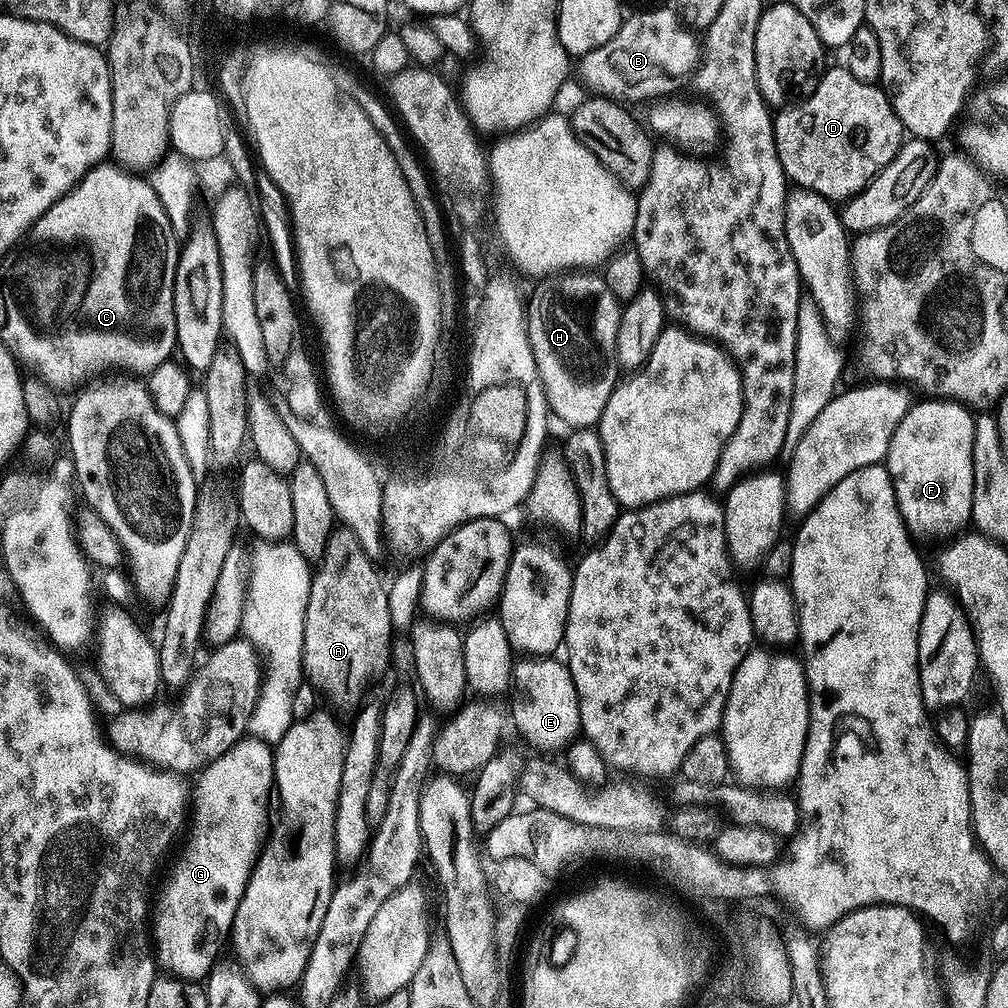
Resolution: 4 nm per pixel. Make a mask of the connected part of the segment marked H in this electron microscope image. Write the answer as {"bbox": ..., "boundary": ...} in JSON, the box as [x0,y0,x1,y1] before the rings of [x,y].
{"bbox":[526,270,621,430],"boundary":[[[569,270],[541,279],[537,284],[540,285],[533,290],[532,297],[526,300],[526,323],[532,347],[531,363],[536,364],[536,372],[540,375],[538,383],[544,390],[549,413],[569,424],[567,427],[572,430],[599,425],[602,410],[606,410],[606,402],[610,402],[610,394],[618,383],[616,343],[621,301],[610,294],[603,275],[588,270]]]}

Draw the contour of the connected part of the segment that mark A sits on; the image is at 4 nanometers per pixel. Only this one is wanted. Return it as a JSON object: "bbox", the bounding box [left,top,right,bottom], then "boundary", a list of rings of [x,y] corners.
{"bbox":[302,526,394,714],"boundary":[[[343,526],[332,531],[324,557],[312,577],[304,619],[302,662],[307,683],[311,684],[323,699],[325,696],[334,707],[350,712],[349,714],[355,713],[365,703],[364,695],[367,694],[368,687],[387,668],[389,671],[392,664],[394,633],[390,622],[388,589],[385,581],[380,581],[380,576],[372,563],[373,557],[368,556],[366,550],[362,550],[358,538],[354,538],[352,531]]]}

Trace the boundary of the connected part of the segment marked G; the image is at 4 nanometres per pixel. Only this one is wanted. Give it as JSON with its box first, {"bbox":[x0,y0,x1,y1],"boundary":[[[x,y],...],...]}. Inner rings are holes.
{"bbox":[150,738,276,982],"boundary":[[[242,738],[218,759],[206,765],[195,780],[196,789],[193,787],[190,792],[188,841],[185,842],[180,857],[173,862],[172,873],[161,886],[156,900],[154,896],[154,907],[150,912],[150,932],[154,937],[154,955],[159,967],[177,980],[200,982],[211,974],[221,959],[220,951],[226,948],[238,902],[242,902],[248,880],[262,856],[262,849],[269,835],[268,803],[272,796],[274,800],[276,782],[273,749],[260,739]]]}

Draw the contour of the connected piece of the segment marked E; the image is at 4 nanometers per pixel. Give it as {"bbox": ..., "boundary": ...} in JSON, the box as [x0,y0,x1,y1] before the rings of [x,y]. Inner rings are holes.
{"bbox":[510,657,581,754],"boundary":[[[545,657],[545,658],[522,658],[519,659],[514,665],[513,665],[513,671],[512,671],[512,680],[513,680],[513,687],[512,687],[512,695],[514,694],[512,698],[512,716],[510,712],[510,720],[512,723],[512,720],[514,722],[515,728],[518,730],[519,734],[534,748],[538,748],[540,750],[544,750],[546,754],[552,754],[552,751],[554,750],[560,750],[563,751],[564,749],[567,749],[578,737],[581,733],[580,726],[581,726],[581,708],[580,703],[578,702],[578,696],[577,696],[577,690],[574,687],[574,680],[573,676],[570,674],[570,670],[568,668],[568,665],[565,661],[556,660],[557,658],[553,657]]]}

